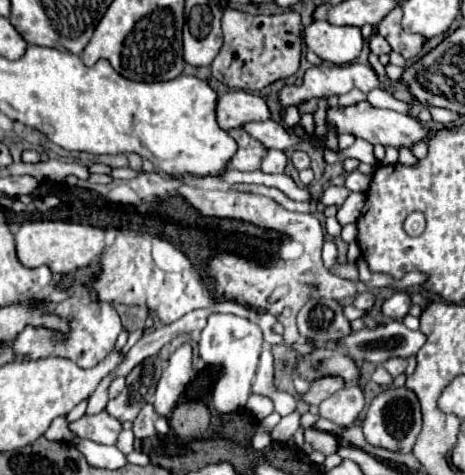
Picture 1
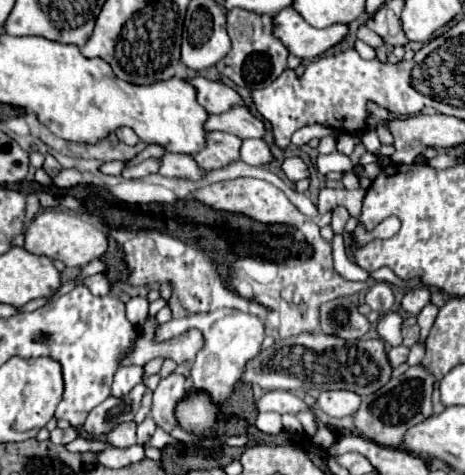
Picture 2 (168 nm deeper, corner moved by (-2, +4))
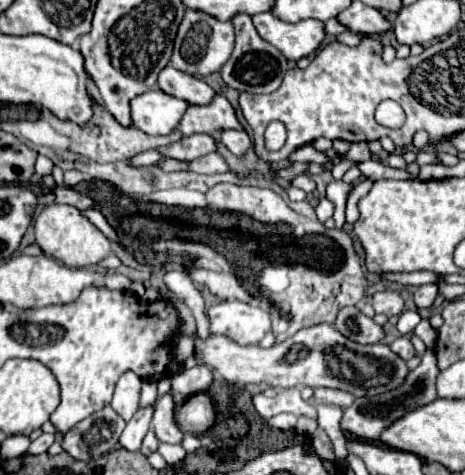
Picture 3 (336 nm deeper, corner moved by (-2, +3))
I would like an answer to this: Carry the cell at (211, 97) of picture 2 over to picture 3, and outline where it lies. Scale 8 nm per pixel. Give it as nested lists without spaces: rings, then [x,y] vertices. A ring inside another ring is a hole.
[[[167,66],[163,74],[159,74],[159,88],[171,96],[183,98],[189,104],[211,104],[215,98],[215,90],[207,86],[201,78],[195,78],[187,72],[181,72],[173,66]]]

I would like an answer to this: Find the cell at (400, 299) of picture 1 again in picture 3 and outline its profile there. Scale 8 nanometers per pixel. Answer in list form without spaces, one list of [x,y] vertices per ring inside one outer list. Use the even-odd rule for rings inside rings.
[[[437,284],[419,286],[417,292],[415,292],[415,304],[417,304],[417,308],[431,308],[435,296],[437,296]]]

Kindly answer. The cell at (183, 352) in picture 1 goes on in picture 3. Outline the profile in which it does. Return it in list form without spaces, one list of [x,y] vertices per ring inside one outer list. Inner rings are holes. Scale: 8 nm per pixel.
[[[167,392],[157,400],[151,420],[151,428],[157,434],[157,438],[167,444],[179,444],[183,438],[183,432],[177,428],[173,412],[175,412],[175,402],[173,396]]]

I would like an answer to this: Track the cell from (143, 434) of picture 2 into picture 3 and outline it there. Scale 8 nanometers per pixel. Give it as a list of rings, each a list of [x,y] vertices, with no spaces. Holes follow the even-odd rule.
[[[149,430],[149,432],[147,432],[147,436],[143,438],[143,444],[141,444],[141,452],[143,452],[145,456],[149,456],[151,452],[155,452],[155,450],[157,450],[157,446],[159,446],[159,440],[157,440],[155,432],[153,432],[153,430]]]

